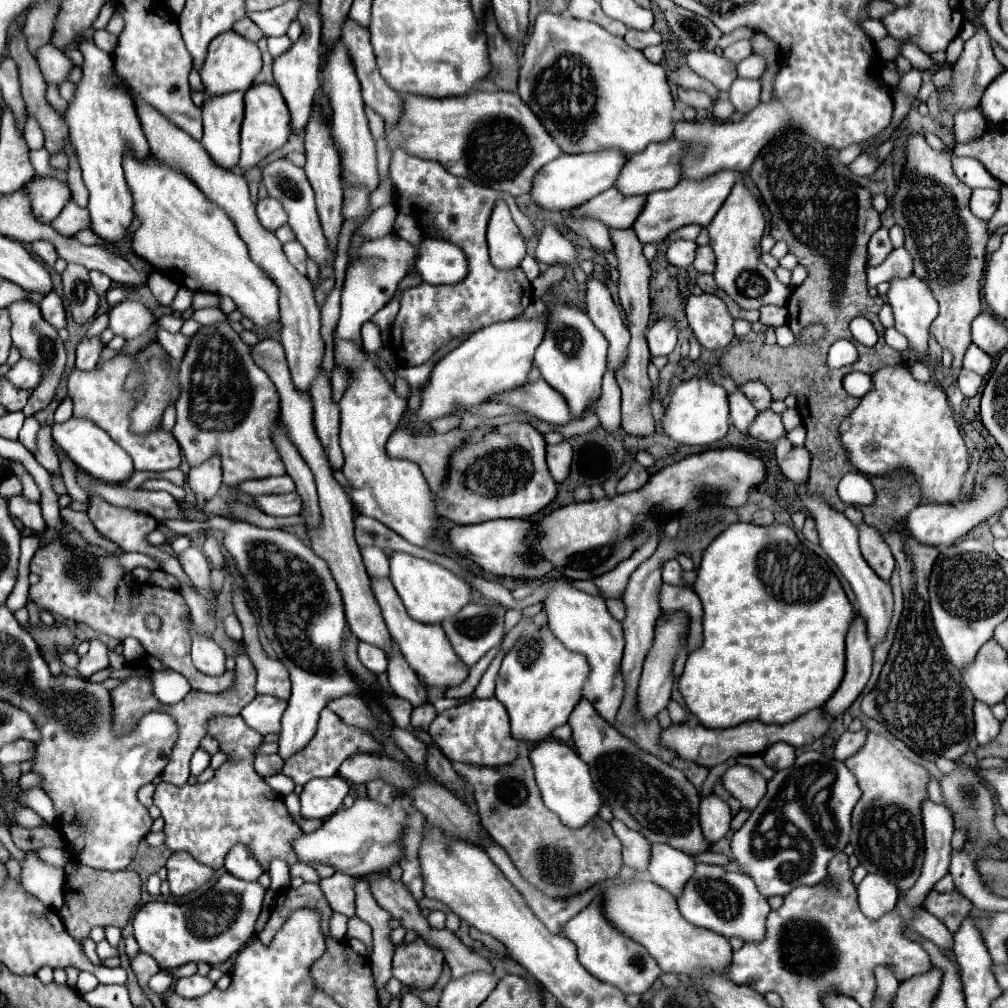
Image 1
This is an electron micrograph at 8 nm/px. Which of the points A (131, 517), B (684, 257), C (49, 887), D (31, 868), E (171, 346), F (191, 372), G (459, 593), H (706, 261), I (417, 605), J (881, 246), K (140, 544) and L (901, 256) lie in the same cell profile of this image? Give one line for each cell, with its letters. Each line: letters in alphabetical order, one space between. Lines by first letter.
A K
B
C D
E
F
G I
H
J
L

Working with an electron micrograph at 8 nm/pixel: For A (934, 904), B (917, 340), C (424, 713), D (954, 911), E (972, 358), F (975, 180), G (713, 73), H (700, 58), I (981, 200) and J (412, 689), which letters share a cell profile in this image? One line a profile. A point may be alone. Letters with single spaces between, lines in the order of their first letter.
A D
B
C
E
F
G H
I
J

